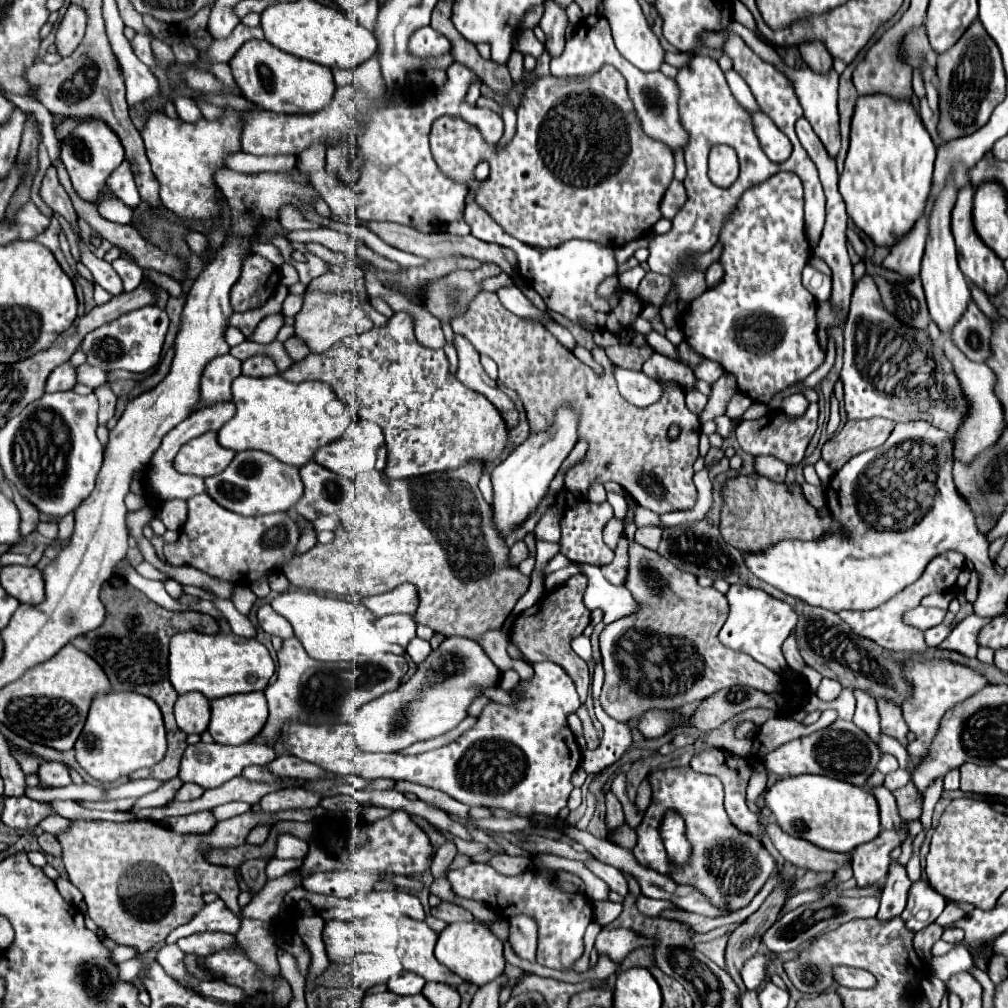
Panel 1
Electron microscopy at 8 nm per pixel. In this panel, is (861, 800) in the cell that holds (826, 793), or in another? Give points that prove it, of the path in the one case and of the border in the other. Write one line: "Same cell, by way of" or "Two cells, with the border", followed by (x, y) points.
Same cell, by way of (844, 791)

